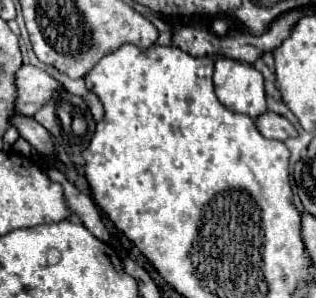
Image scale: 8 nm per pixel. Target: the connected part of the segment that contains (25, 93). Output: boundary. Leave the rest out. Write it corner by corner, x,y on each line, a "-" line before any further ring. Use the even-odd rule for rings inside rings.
23,65
17,71
17,89
19,89
17,111
33,117
33,113
39,111
51,99
53,91
63,89
63,85
47,71
33,65

